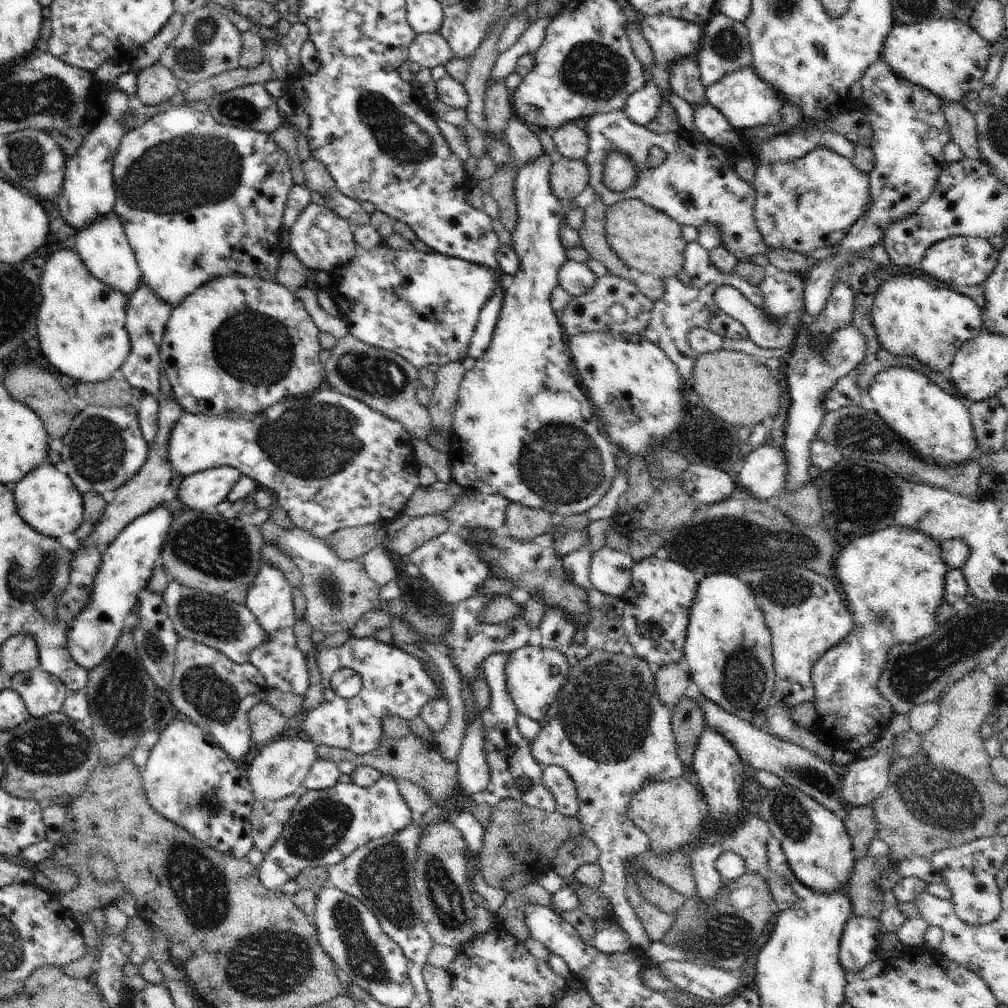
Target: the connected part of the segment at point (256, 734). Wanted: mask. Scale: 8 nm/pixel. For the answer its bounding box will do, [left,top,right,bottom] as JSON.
[248,702,293,747]

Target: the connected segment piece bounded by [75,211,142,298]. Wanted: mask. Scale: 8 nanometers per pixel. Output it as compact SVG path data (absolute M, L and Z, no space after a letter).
M115 211L100 216L96 222L92 222L88 228L75 232L76 242L75 251L82 258L84 266L88 268L88 272L98 278L100 282L104 282L106 286L126 294L128 298L140 288L142 275L138 266L134 250L130 248L126 234L124 234L124 226L118 220Z

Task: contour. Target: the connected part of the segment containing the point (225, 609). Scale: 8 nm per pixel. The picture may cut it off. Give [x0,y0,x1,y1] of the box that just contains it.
[162,580,270,664]

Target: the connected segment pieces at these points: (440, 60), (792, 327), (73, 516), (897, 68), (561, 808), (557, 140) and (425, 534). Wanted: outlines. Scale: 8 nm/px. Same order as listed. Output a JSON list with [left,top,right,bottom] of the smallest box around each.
[[407,32,454,70],[713,270,806,349],[11,461,84,538],[881,20,993,104],[542,766,578,817],[551,123,588,160],[385,515,453,556]]

